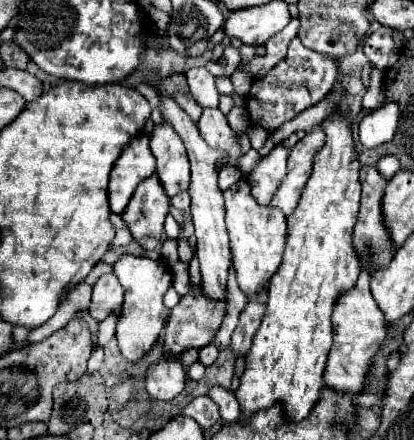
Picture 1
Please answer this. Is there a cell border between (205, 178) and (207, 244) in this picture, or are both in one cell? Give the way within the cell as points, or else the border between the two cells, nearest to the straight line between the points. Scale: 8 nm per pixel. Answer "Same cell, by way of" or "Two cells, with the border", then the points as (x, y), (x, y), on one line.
Same cell, by way of (209, 241)

